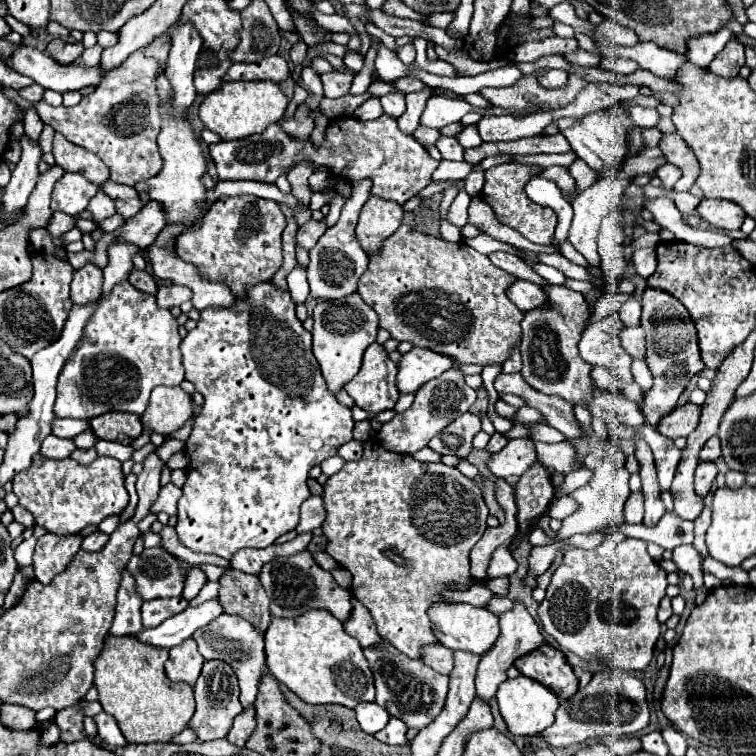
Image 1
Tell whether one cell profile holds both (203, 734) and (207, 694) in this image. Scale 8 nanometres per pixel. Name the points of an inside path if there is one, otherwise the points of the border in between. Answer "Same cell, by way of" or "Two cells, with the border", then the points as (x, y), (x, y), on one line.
Same cell, by way of (204, 714)

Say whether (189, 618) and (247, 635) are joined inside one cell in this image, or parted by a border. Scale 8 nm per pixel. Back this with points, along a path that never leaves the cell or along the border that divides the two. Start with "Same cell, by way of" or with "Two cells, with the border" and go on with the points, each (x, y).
Two cells, with the border (192, 638), (192, 635), (197, 630), (205, 627), (224, 613)

